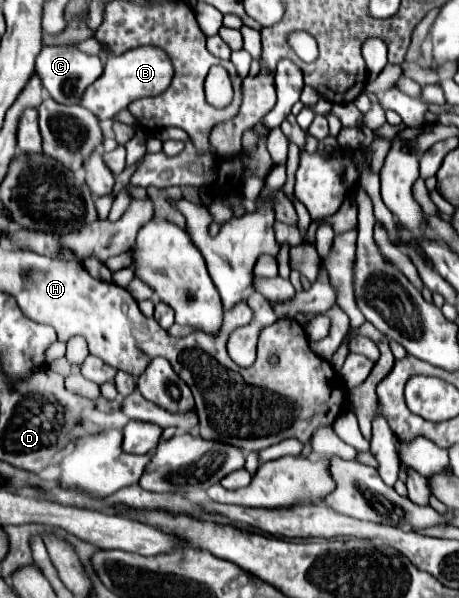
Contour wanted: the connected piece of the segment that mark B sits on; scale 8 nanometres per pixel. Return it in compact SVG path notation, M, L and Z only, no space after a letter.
M140 46L120 56L110 56L104 66L104 74L86 90L80 104L92 110L92 114L98 120L112 120L120 110L128 108L130 102L144 96L162 94L170 86L172 78L174 78L174 66L168 54L164 54L164 50L156 46Z

